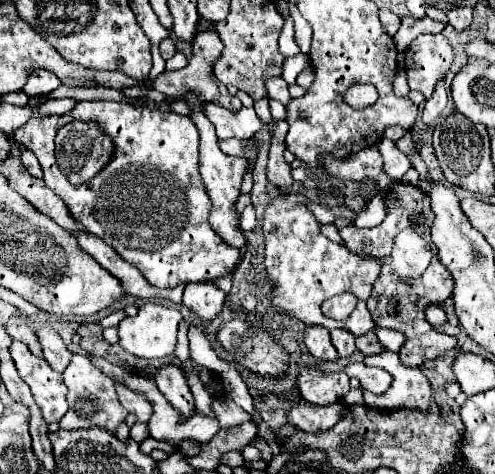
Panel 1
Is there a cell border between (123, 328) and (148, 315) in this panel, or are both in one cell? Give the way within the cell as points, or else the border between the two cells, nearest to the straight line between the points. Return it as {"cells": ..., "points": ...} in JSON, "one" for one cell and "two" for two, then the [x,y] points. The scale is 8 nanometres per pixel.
{"cells":"one","points":[[135,328]]}

